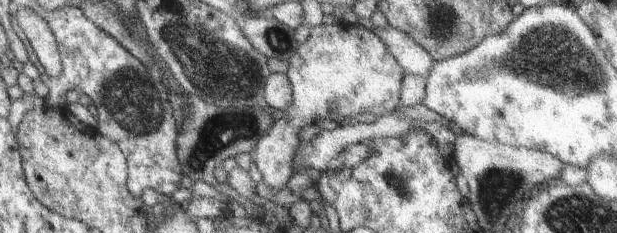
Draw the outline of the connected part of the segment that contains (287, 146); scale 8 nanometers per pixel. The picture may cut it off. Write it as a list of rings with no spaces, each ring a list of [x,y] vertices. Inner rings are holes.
[[[345,21],[309,27],[309,35],[298,44],[287,59],[286,77],[291,87],[291,101],[283,117],[268,123],[264,135],[249,152],[260,181],[268,189],[280,189],[293,174],[292,157],[300,140],[298,132],[320,119],[345,119],[367,113],[378,117],[397,107],[399,85],[405,74],[398,62],[388,53],[384,41],[358,23]]]

